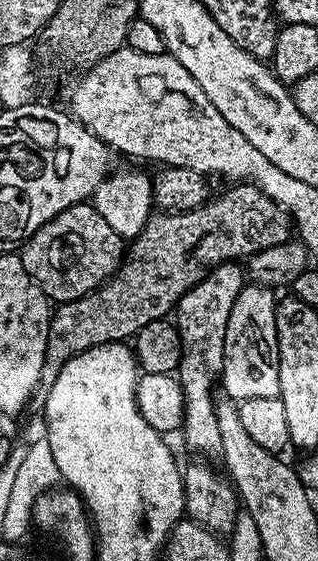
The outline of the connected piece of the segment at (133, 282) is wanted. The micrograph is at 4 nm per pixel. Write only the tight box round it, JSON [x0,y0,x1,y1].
[31,183,290,411]

